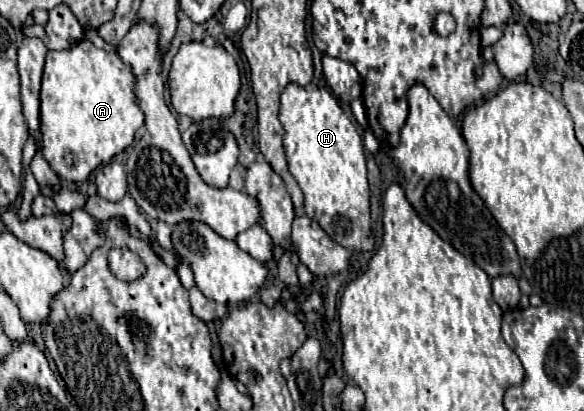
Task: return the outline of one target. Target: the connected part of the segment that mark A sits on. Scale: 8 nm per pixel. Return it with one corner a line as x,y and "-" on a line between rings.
81,39
71,49
49,51
43,81
41,81
41,153
49,167
65,181
85,181
93,169
109,163
117,153
129,147
135,139
135,131
143,125
145,115
139,109
135,97
135,75
117,53
97,49
91,41

